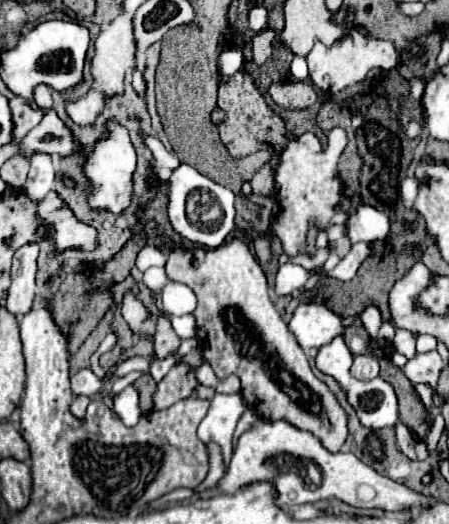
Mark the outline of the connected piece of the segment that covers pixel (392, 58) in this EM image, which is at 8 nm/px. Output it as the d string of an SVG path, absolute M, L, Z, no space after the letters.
M352 31L348 37L340 39L332 47L326 47L318 41L314 49L308 53L308 67L310 67L310 79L314 85L318 85L326 93L340 93L346 87L352 87L356 83L366 81L368 73L372 69L382 69L384 73L392 71L398 61L398 53L394 51L394 45L390 41L382 39L370 39L358 31Z

